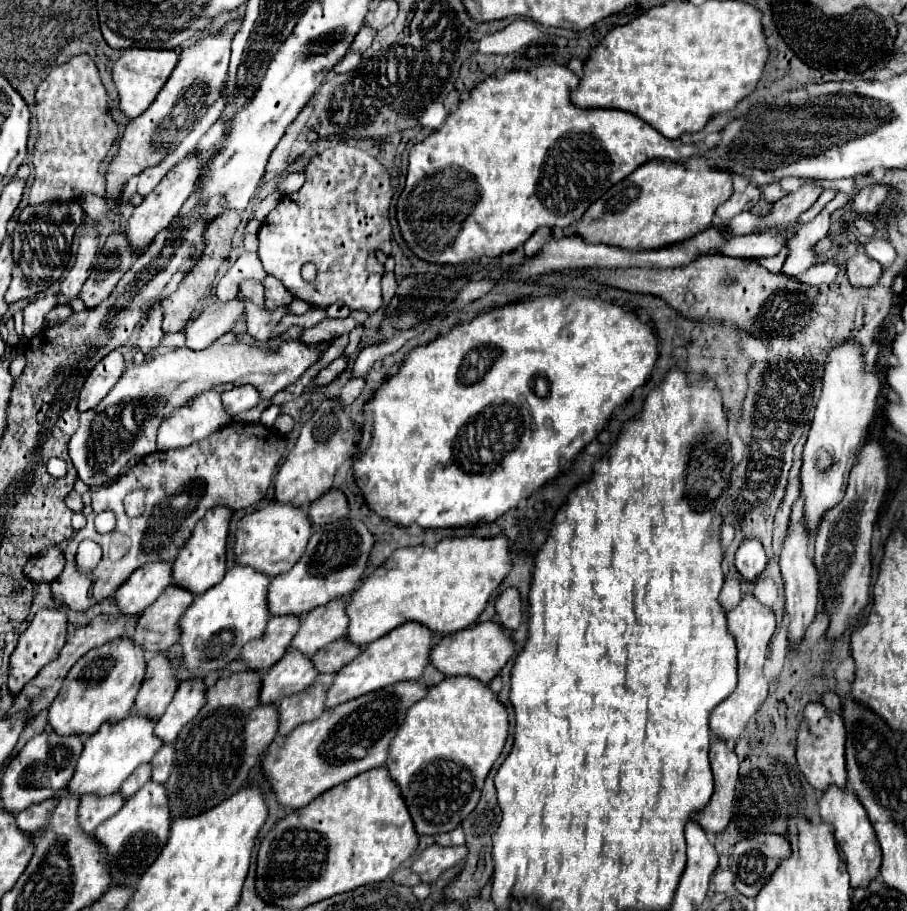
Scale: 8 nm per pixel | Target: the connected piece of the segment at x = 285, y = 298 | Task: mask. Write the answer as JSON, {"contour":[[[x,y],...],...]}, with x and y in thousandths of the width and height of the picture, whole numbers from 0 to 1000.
{"contour":[[[295,302],[291,308],[291,315],[293,315],[293,339],[302,339],[307,335],[320,335],[326,326],[322,319],[318,319],[309,306]]]}

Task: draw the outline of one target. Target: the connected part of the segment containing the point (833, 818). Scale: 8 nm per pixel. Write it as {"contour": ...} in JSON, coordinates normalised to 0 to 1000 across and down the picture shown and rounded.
{"contour":[[[920,864],[920,868],[911,868],[911,873],[906,873],[906,877],[902,879],[902,888],[904,888],[906,901],[917,906],[924,932],[933,941],[939,976],[955,976],[968,963],[970,950],[972,950],[970,925],[964,917],[964,910],[959,908],[959,901],[955,899],[955,890],[950,888],[950,884],[946,881],[946,877],[939,868],[924,868],[924,864]]]}

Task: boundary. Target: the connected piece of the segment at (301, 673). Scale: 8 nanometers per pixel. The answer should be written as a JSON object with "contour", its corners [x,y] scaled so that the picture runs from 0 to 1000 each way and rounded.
{"contour":[[[322,712],[289,743],[287,769],[307,772],[311,765],[337,756],[351,741],[344,721]]]}

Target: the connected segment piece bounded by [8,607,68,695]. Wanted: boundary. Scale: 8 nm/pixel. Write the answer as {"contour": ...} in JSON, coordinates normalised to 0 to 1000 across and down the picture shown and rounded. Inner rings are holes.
{"contour":[[[53,666],[53,668],[44,668],[35,684],[31,686],[31,690],[22,697],[20,701],[20,708],[11,721],[11,741],[9,741],[9,754],[13,759],[13,763],[22,761],[24,754],[40,743],[40,739],[53,730],[57,723],[64,721],[66,712],[71,710],[73,706],[73,686],[75,686],[75,677],[73,677],[73,671],[68,666]]]}

